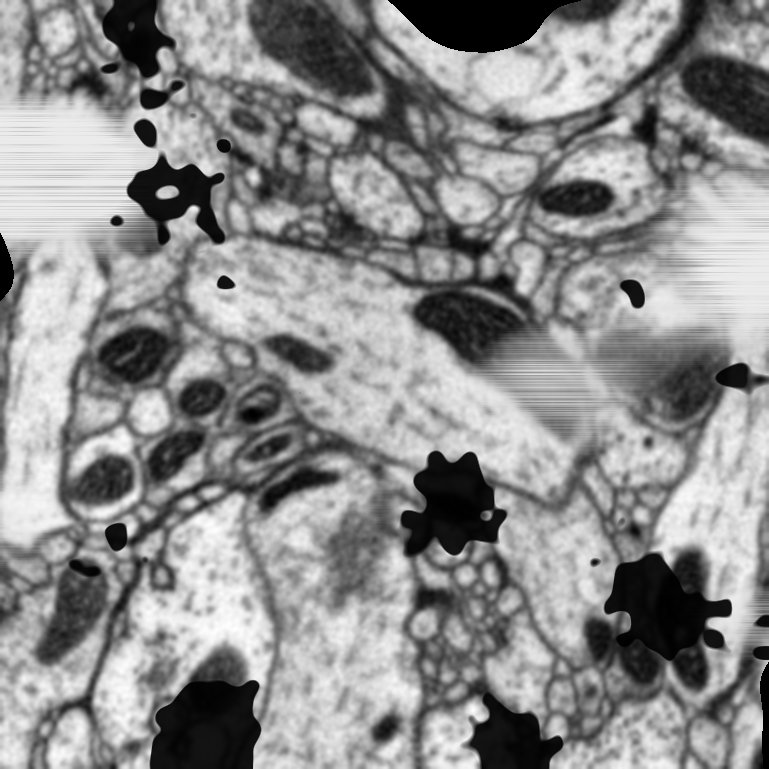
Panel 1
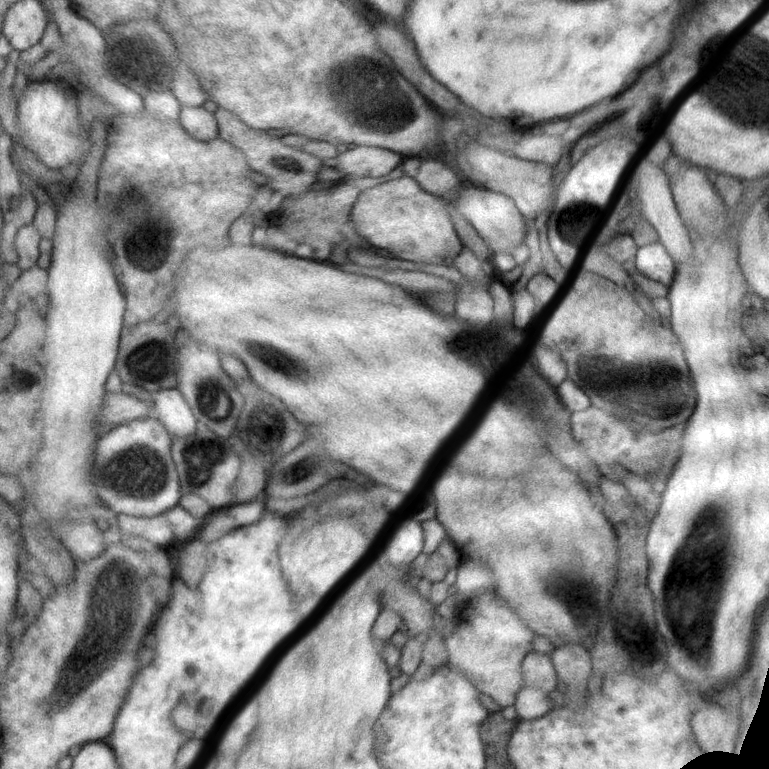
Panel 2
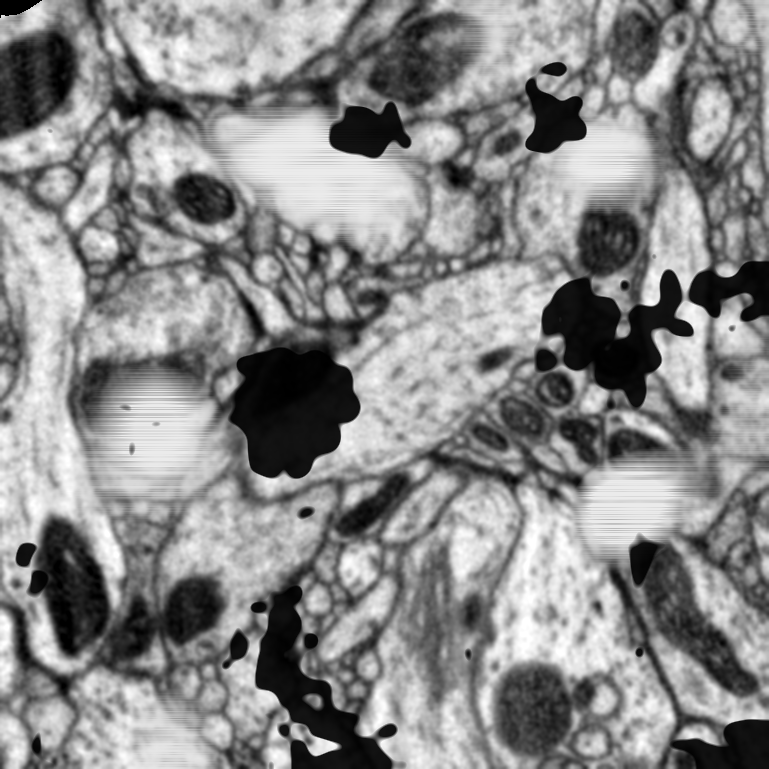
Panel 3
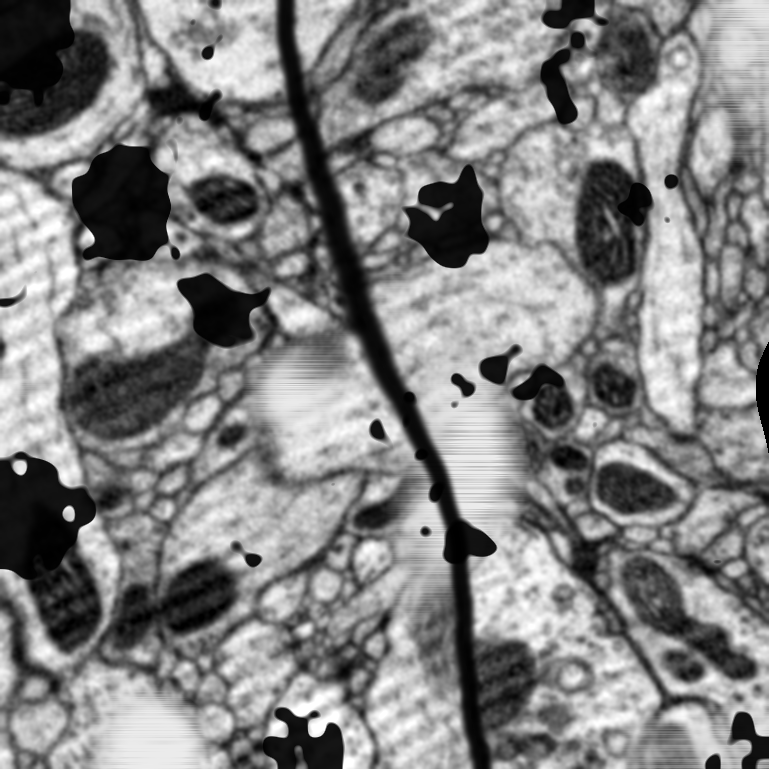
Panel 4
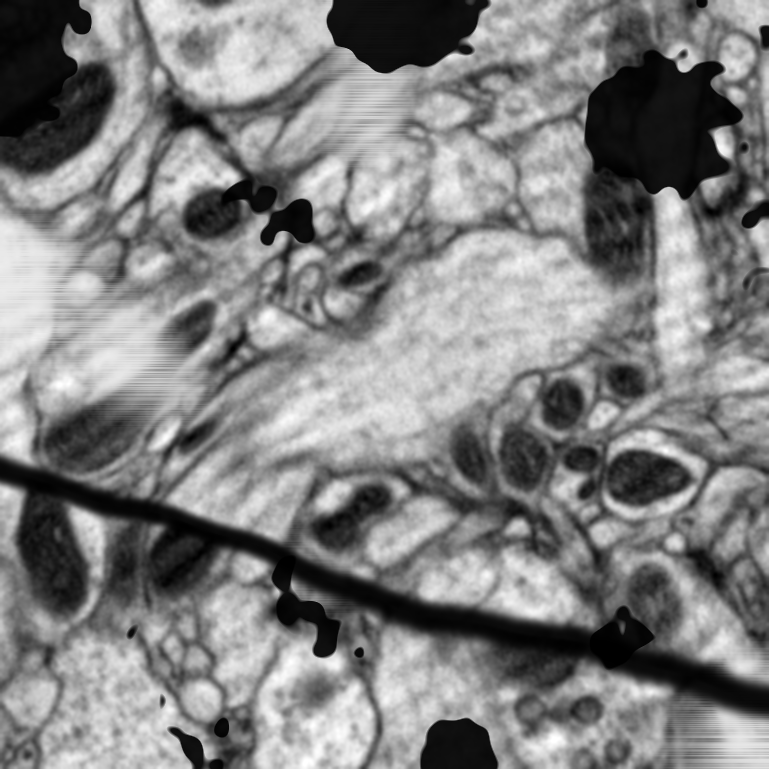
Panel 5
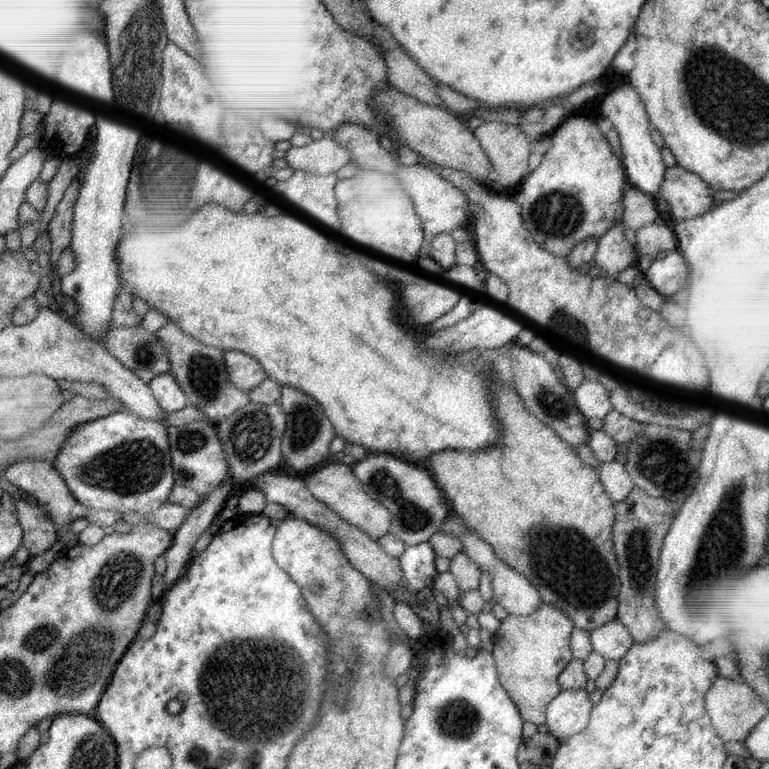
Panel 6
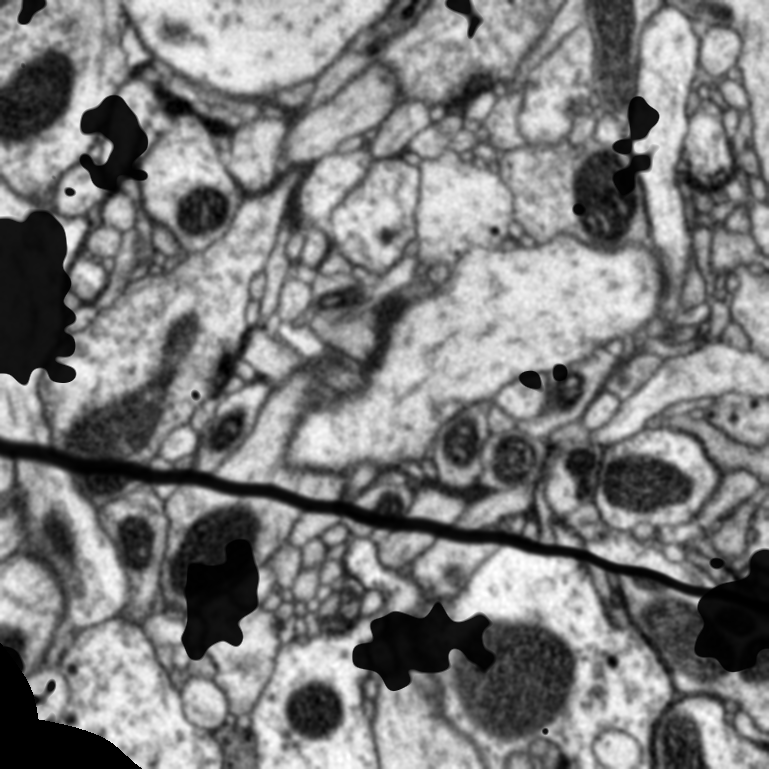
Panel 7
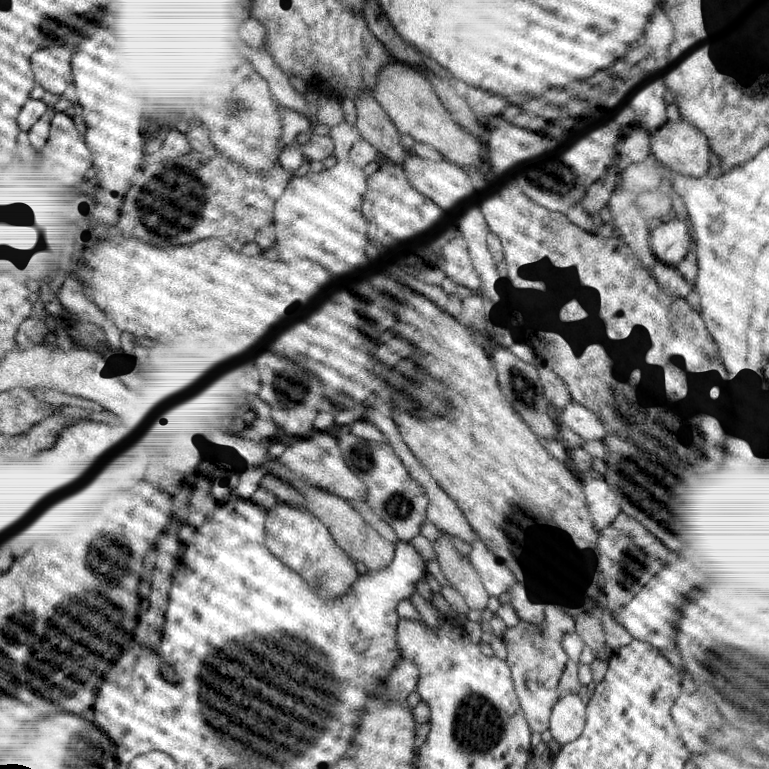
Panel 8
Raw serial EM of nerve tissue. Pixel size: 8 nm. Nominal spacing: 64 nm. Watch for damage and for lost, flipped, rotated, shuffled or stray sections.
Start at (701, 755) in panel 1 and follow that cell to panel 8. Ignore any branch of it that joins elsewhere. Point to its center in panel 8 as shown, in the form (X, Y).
(695, 715)

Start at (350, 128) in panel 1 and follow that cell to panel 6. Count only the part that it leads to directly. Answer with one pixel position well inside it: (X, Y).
(323, 157)

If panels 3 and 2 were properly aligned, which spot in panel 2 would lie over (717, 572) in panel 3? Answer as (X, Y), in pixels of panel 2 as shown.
(61, 591)

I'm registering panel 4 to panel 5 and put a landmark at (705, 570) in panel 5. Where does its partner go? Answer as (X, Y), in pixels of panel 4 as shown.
(697, 567)

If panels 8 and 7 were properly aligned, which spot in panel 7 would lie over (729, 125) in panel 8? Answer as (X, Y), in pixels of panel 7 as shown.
(42, 159)

